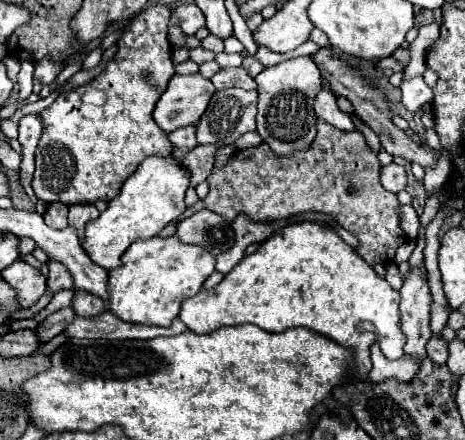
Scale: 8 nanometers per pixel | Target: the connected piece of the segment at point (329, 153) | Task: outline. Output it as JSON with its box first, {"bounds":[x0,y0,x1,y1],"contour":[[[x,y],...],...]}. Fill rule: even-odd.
{"bounds":[203,119,407,265],"contour":[[[317,119],[317,137],[303,151],[277,155],[267,143],[237,151],[225,167],[213,169],[209,177],[211,189],[203,203],[209,211],[215,211],[229,221],[239,213],[263,223],[289,219],[303,211],[327,213],[361,241],[357,253],[369,265],[387,263],[395,257],[397,247],[407,237],[399,227],[401,203],[395,193],[383,189],[379,173],[381,163],[377,153],[367,145],[363,133],[339,131],[323,119]]]}

